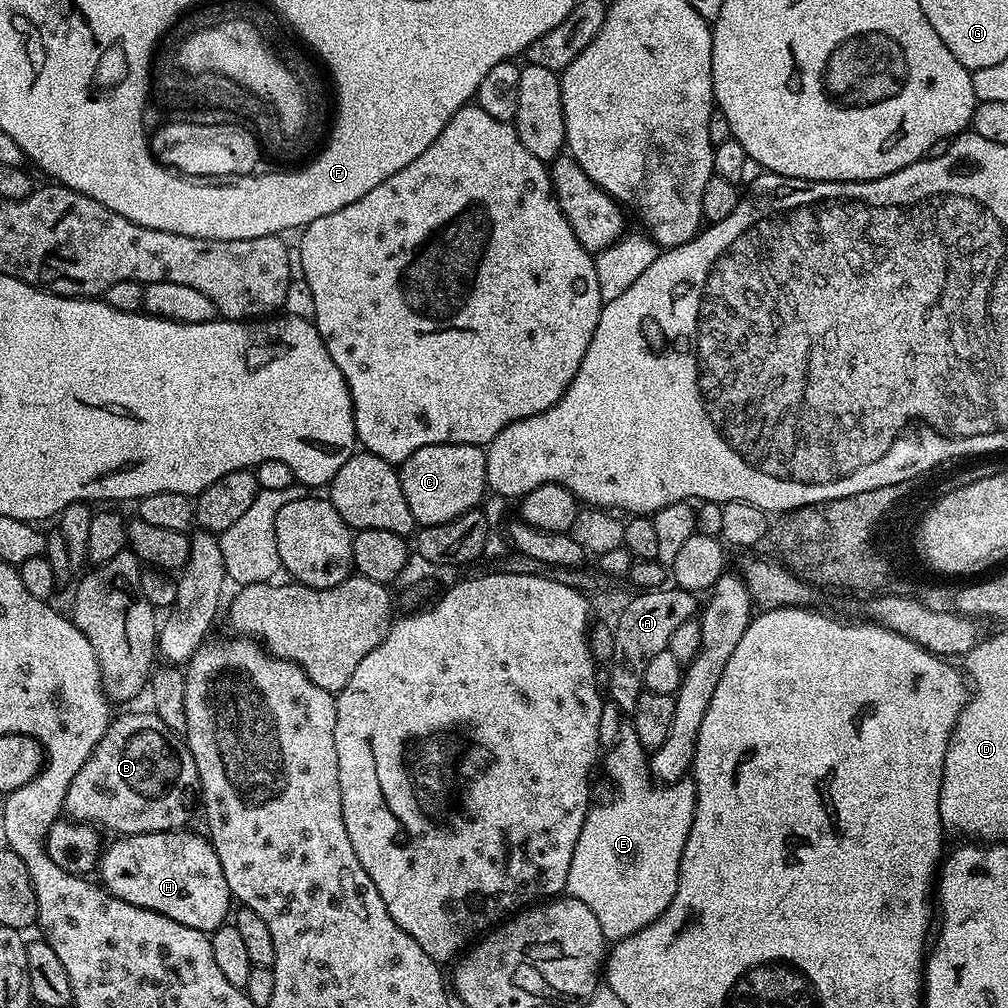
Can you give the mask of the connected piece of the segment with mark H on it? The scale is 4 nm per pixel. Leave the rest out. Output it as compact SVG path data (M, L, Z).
M177 830L174 832L147 832L146 834L138 834L137 836L121 835L112 845L105 847L99 855L98 873L100 872L100 880L103 891L112 893L113 896L122 898L122 902L130 902L139 908L146 910L154 910L158 914L162 914L166 918L172 918L176 922L182 922L182 926L190 926L199 932L213 933L220 928L229 919L228 907L233 907L232 891L230 886L226 886L226 874L222 874L222 862L218 862L218 854L214 850L212 841L207 835L196 832L188 832L189 830Z

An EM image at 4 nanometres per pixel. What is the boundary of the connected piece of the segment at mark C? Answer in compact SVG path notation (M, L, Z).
M435 444L422 446L422 450L414 450L410 458L399 465L402 494L406 494L406 506L410 506L410 514L414 514L417 525L441 524L450 522L462 514L473 511L483 501L488 488L486 478L486 452L479 444Z

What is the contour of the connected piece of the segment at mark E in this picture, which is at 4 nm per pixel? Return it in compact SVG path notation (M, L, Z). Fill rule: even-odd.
M624 726L620 732L620 737L616 740L616 745L608 752L608 757L604 760L604 768L608 771L608 776L612 779L612 784L616 787L616 793L612 800L605 804L589 807L586 818L582 822L582 834L578 834L578 842L574 846L574 858L570 858L570 874L568 875L567 895L574 897L578 902L590 906L590 914L598 918L598 926L602 926L602 934L605 941L615 942L630 938L638 930L650 926L660 917L662 913L670 906L674 894L678 890L678 874L680 873L680 863L682 862L682 850L686 850L686 838L690 838L690 826L694 822L694 810L696 809L696 786L691 779L685 778L676 781L674 784L657 786L652 774L648 770L648 760L642 745L638 742L638 734L630 726Z

